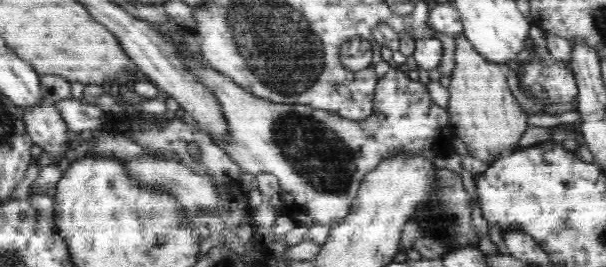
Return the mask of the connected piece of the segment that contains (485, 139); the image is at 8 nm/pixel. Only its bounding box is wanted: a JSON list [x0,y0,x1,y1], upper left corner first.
[447,35,528,162]

